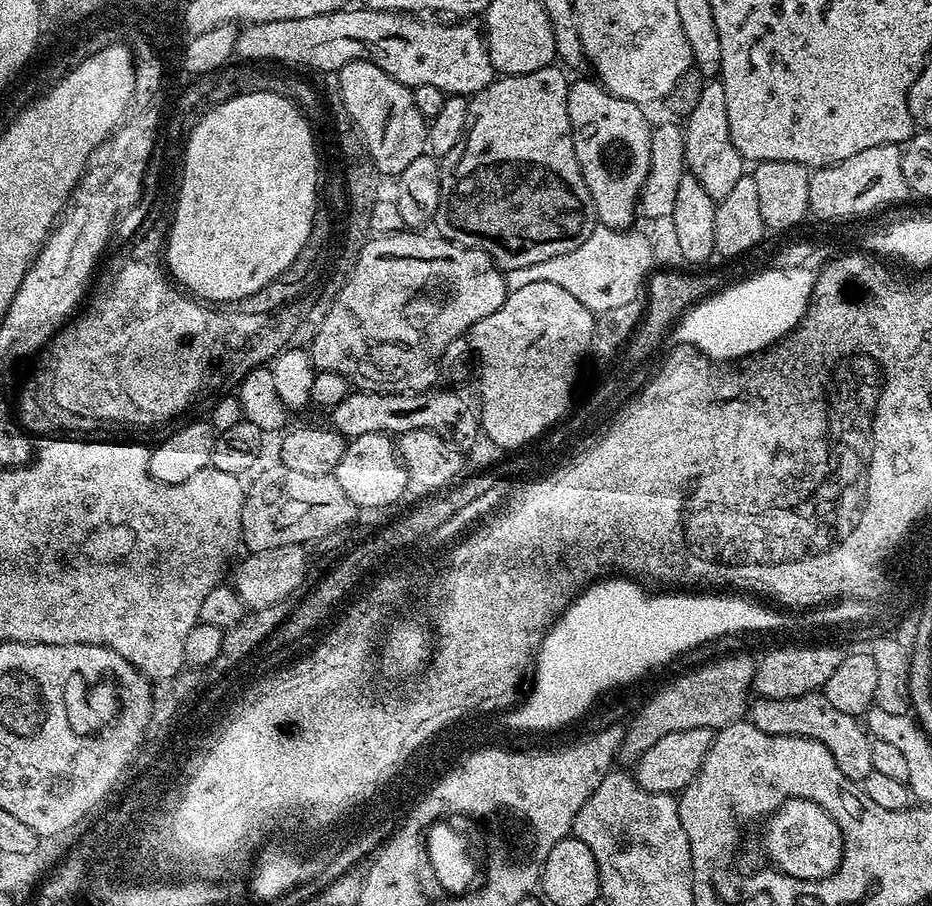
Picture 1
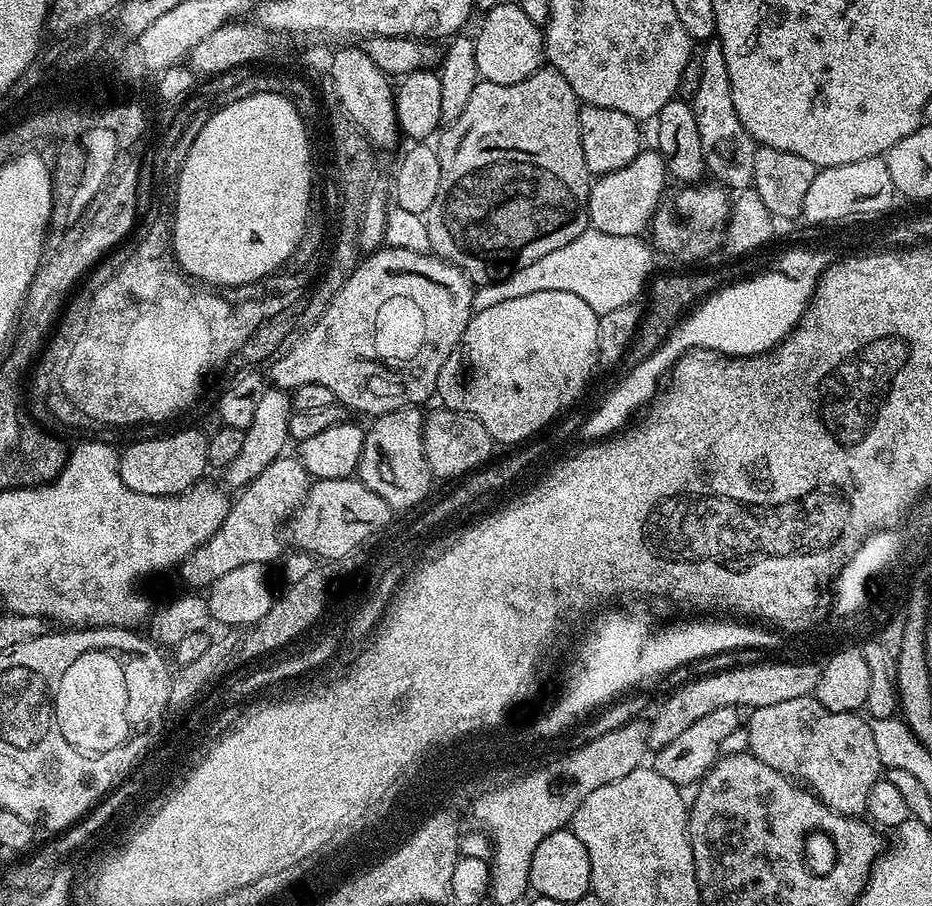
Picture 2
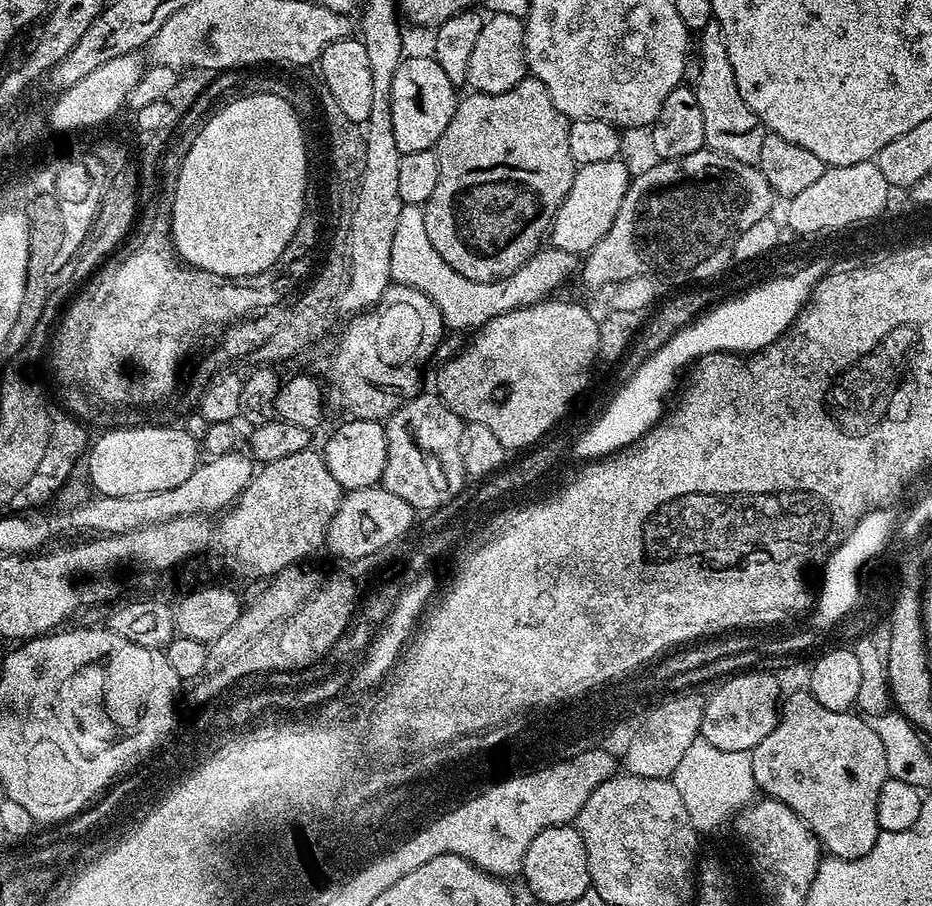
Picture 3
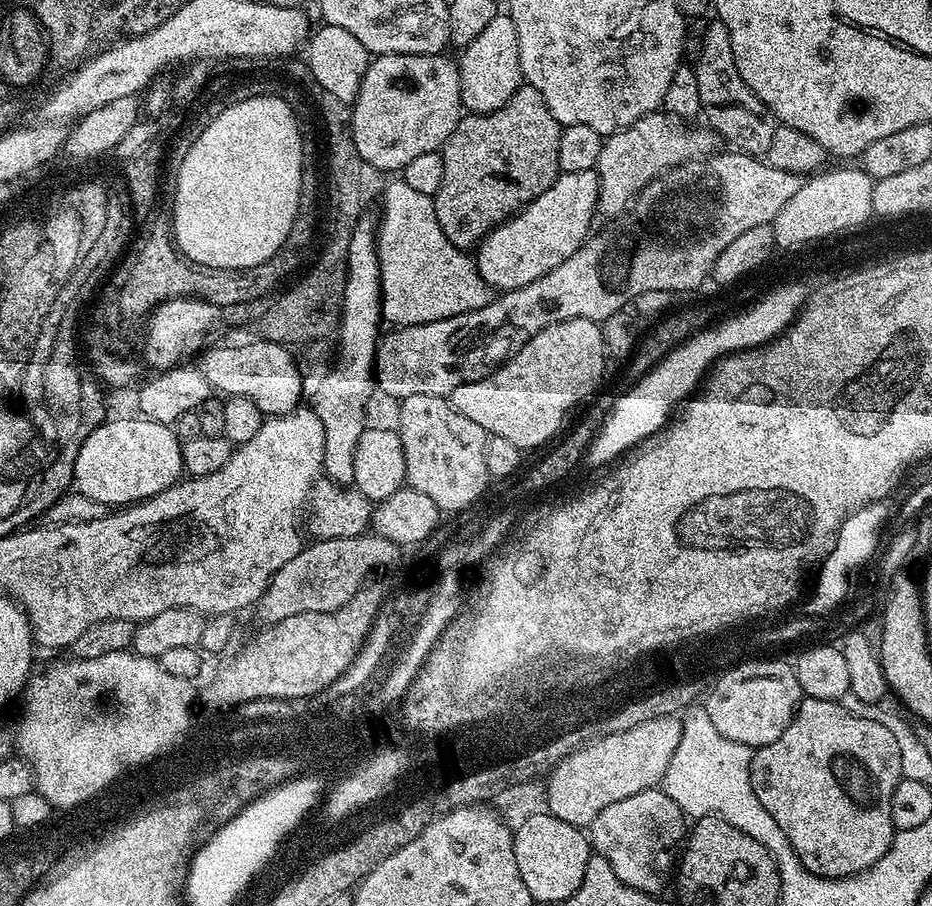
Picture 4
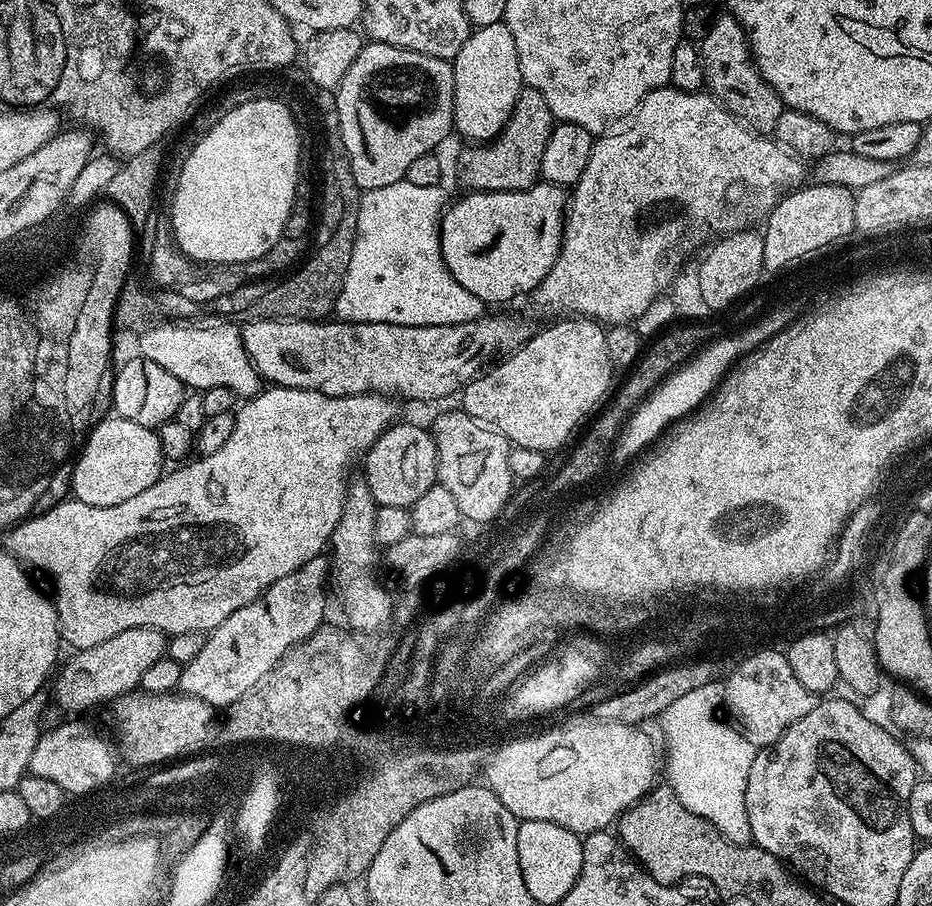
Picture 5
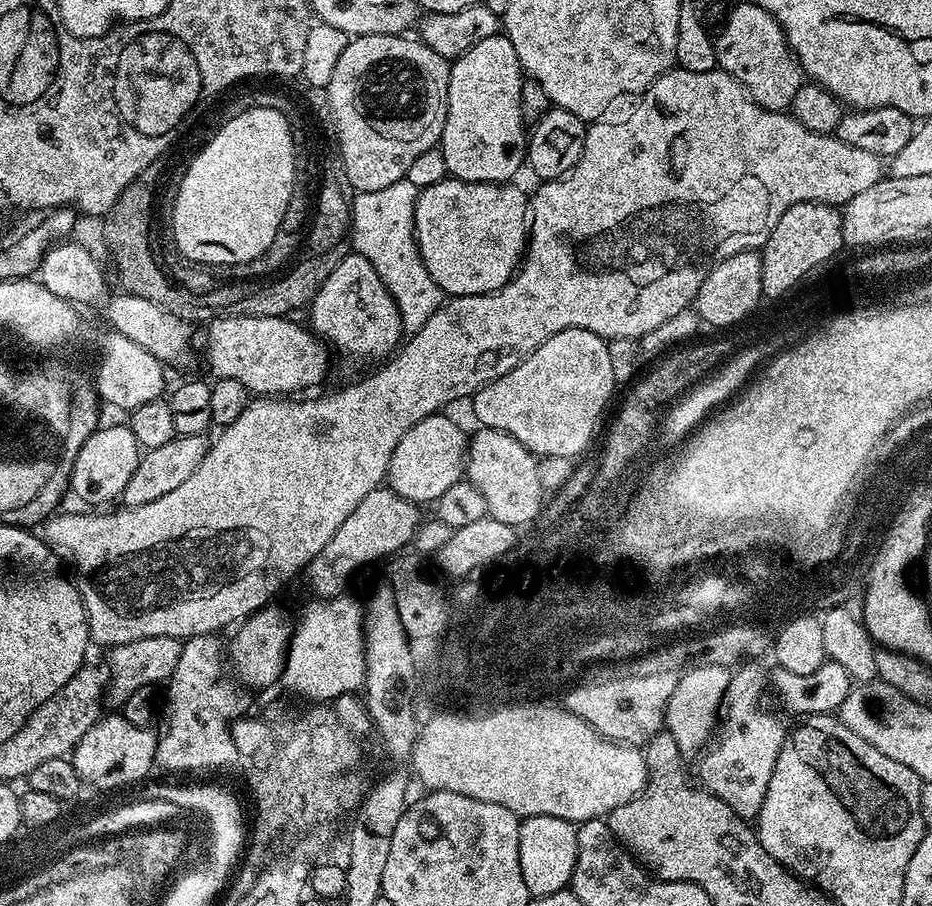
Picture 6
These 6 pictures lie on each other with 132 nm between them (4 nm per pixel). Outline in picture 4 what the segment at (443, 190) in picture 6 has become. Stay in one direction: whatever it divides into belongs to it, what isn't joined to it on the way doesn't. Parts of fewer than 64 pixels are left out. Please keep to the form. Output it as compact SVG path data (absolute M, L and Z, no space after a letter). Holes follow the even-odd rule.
M578 170L577 172L561 172L556 181L534 202L530 202L523 210L517 212L508 220L500 223L493 232L489 232L480 241L474 252L476 269L482 274L484 281L494 290L509 292L518 286L526 286L542 274L550 274L554 266L562 266L570 254L574 254L584 245L590 235L588 227L592 224L592 215L597 215L600 202L600 177L593 170Z

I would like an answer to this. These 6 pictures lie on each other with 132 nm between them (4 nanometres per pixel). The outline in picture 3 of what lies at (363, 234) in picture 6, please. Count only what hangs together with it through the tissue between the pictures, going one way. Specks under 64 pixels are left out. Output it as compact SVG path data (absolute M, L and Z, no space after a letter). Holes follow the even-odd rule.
M405 204L402 214L398 214L398 226L394 229L390 270L395 283L416 288L429 296L438 306L449 329L457 328L464 332L467 328L478 330L486 322L510 310L518 310L549 299L555 293L552 292L555 288L562 287L571 276L577 275L578 260L571 252L544 246L506 278L494 282L470 282L470 278L462 278L462 274L458 274L454 266L446 266L442 254L438 254L438 250L430 246L430 238L426 238L423 207L419 204Z

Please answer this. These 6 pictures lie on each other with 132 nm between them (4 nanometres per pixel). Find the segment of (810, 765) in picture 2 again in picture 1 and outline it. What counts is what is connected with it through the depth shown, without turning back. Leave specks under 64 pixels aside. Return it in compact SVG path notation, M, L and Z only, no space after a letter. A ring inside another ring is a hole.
M819 691L808 692L798 698L756 696L749 703L746 716L750 723L758 726L758 730L771 736L805 736L822 742L846 778L863 782L873 771L870 762L872 740L865 725L857 717L842 714L842 710L834 710L834 706L830 706L830 702L826 702Z

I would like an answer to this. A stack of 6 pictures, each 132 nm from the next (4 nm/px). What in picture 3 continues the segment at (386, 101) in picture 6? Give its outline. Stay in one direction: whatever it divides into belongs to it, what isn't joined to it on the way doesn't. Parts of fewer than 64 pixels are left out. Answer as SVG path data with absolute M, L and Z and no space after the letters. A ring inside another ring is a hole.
M431 55L412 56L401 60L390 86L390 118L394 124L394 142L400 153L435 149L442 130L450 126L450 118L458 103L457 85L446 78L442 66Z

